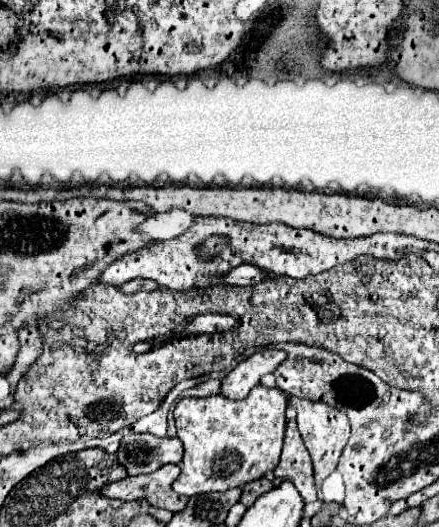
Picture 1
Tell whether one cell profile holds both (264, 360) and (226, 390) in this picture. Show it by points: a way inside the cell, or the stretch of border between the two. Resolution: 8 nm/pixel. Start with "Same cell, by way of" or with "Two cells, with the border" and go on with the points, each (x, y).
Same cell, by way of (244, 384)

